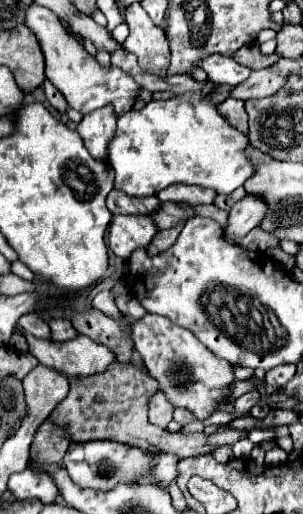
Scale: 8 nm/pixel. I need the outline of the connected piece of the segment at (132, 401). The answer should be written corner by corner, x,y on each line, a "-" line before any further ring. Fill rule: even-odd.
111,363
105,373
91,377
69,377
69,395
55,407
55,411
47,417
57,427
63,427
71,441
93,441
93,439
109,439
117,443
125,443
131,447
141,447
147,451
169,451
175,455
191,457
211,453
215,447
225,443
235,443
245,437
245,431
221,427
217,433
169,433
149,423
147,419
147,403
151,395
155,395
159,383
151,379
145,371
129,365
129,363

